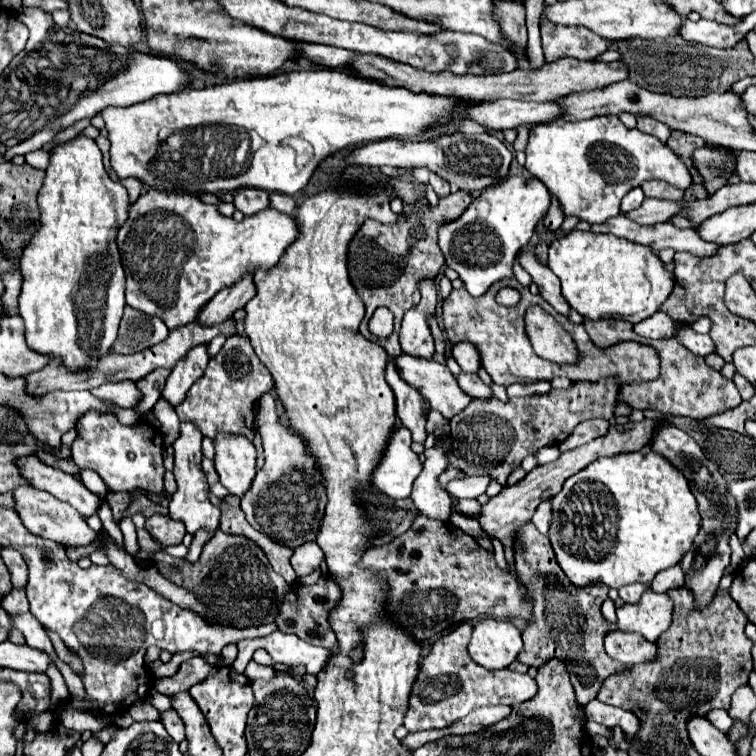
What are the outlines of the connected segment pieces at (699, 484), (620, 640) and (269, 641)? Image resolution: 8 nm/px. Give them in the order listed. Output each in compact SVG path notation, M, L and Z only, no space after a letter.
M663 424L659 426L651 450L663 454L675 468L685 472L691 484L691 492L697 498L699 504L699 514L701 514L701 528L699 534L695 536L695 544L685 552L683 556L683 570L685 570L685 586L691 588L697 606L707 606L719 586L719 580L723 576L723 570L731 562L731 546L729 546L729 536L735 532L735 498L731 492L727 492L727 482L723 474L719 472L717 464L701 452L697 442L679 430L673 424Z
M609 632L605 638L605 650L619 662L643 664L647 658L657 656L657 644L643 640L635 632Z
M277 630L265 638L237 642L239 654L237 654L237 660L233 662L235 673L244 673L247 662L253 658L253 652L259 648L269 650L275 662L289 664L289 666L303 664L309 674L323 672L323 668L327 666L327 656L331 656L331 652L327 648L307 644L307 642L299 640L295 634L283 634Z

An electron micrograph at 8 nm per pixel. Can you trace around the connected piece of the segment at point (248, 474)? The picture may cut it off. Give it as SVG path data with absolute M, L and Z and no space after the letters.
M219 432L215 436L215 468L221 484L235 496L243 496L257 472L255 446L249 438L239 434Z

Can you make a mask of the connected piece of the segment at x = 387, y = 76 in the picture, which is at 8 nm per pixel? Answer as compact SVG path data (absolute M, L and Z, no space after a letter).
M357 54L355 66L349 68L357 76L365 76L369 80L385 82L387 86L403 86L411 92L425 92L425 94L437 94L437 96L461 96L469 102L489 102L497 98L513 98L513 100L533 100L533 102L551 102L559 100L561 96L569 96L575 92L589 92L599 90L609 84L621 82L629 78L629 68L623 62L581 62L575 58L561 58L551 64L543 64L541 70L513 70L509 74L491 74L491 76L455 76L451 72L423 72L417 68L409 68L407 64L393 62L383 56L375 54Z

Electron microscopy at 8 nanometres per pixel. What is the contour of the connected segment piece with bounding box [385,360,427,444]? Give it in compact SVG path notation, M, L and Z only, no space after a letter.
M391 360L385 366L385 380L395 392L395 406L397 406L397 416L403 426L407 426L413 434L415 442L425 442L427 432L425 432L425 423L427 417L423 416L423 396L407 384L399 372L395 372L395 364Z

